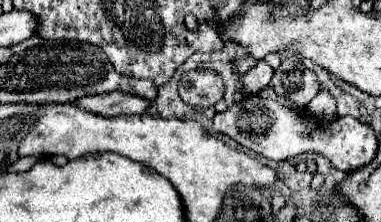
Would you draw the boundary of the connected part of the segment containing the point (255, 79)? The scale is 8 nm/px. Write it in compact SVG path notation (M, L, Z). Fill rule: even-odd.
M260 59L256 63L256 67L252 67L244 77L246 93L260 93L264 87L270 85L272 75L274 75L274 69L264 59Z

